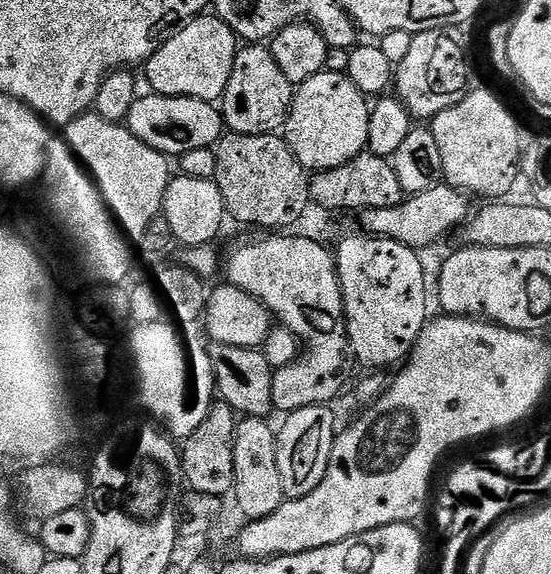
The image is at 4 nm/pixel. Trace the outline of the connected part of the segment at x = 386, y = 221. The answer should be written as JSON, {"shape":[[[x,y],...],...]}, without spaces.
{"shape":[[[441,184],[426,192],[405,197],[404,202],[394,208],[370,208],[363,211],[364,226],[368,229],[365,231],[379,238],[393,238],[420,252],[423,246],[432,246],[442,241],[451,230],[459,231],[463,227],[470,217],[468,198],[465,191]]]}

